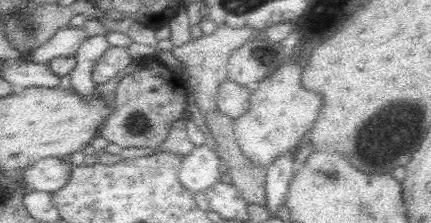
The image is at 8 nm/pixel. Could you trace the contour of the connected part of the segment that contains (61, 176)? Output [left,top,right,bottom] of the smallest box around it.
[20,159,72,193]

